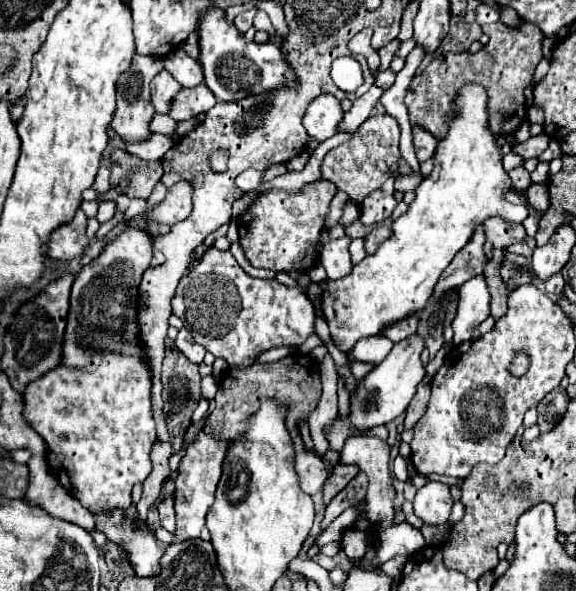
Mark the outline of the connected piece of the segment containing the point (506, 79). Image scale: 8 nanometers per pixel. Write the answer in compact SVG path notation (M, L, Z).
M503 21L483 25L483 33L489 35L489 43L475 55L447 55L447 53L437 55L421 75L413 77L405 95L405 105L409 109L409 121L413 127L421 127L433 133L437 139L443 139L443 133L447 133L445 121L453 111L455 93L459 85L465 83L485 85L491 97L489 113L491 113L491 129L495 129L495 133L509 135L525 121L527 107L523 89L533 83L535 67L543 59L541 55L543 33L537 25L531 23L509 27Z

